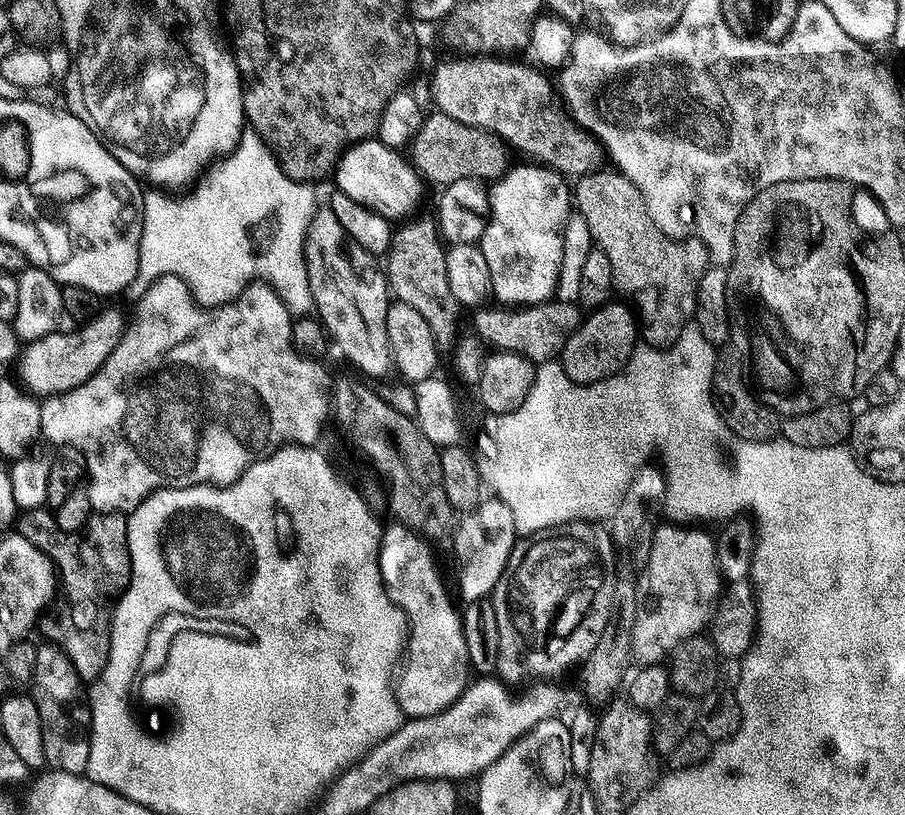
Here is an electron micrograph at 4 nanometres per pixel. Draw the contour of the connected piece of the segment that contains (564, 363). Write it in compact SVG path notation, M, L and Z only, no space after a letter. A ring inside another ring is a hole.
M609 302L602 307L589 311L580 321L580 327L570 334L566 346L559 354L559 362L566 374L576 384L596 384L600 380L609 380L627 365L628 359L638 347L638 316L627 303Z

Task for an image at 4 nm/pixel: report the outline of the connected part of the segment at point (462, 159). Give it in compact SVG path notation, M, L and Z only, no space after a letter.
M437 111L425 117L421 130L409 145L408 152L409 155L412 154L410 162L413 168L427 183L432 182L437 186L462 180L494 182L508 169L507 147L500 143L496 136L479 128L462 126L460 122L455 122L454 118Z

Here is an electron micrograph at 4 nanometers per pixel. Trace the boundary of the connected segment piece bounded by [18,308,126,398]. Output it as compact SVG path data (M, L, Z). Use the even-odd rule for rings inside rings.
M118 309L97 311L91 320L83 321L70 332L55 332L41 340L31 341L18 362L19 379L30 392L40 398L74 390L103 366L125 336L126 323L124 324L124 316Z

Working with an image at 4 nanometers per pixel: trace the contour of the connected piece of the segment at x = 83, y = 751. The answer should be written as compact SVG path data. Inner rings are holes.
M44 642L37 647L34 662L34 678L30 695L38 706L38 718L42 718L42 750L46 753L45 765L53 773L65 772L74 776L85 775L90 762L91 739L86 738L86 708L76 699L80 696L82 681L74 662L66 658L61 648Z

